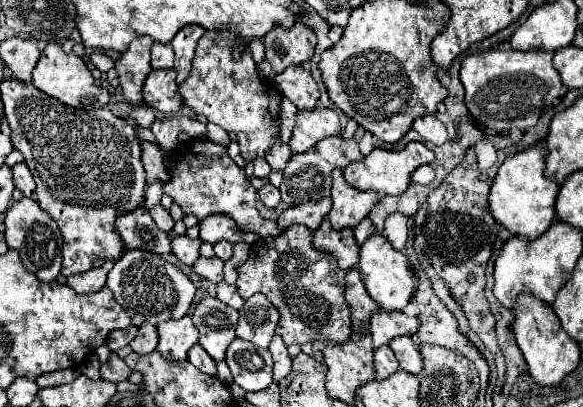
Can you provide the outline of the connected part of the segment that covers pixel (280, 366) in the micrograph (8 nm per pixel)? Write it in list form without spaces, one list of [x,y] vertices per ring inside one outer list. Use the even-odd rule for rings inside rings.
[[[274,335],[268,349],[270,349],[272,359],[274,359],[274,383],[278,383],[282,377],[286,377],[290,373],[290,355],[286,351],[282,337],[278,337],[278,335]]]

